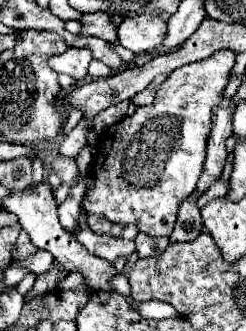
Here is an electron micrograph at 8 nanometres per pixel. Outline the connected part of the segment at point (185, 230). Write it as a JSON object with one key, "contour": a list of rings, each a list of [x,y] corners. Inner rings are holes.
{"contour":[[[197,193],[189,195],[189,199],[185,199],[179,207],[179,217],[177,217],[177,223],[175,223],[175,231],[169,235],[171,243],[175,241],[193,241],[199,233],[201,233],[201,215],[199,215],[199,209],[195,205],[197,201]]]}

